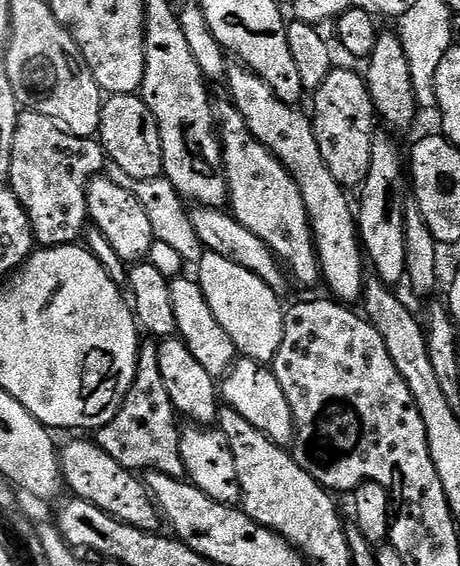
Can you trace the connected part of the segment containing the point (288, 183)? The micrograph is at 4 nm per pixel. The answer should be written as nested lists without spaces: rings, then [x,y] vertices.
[[[224,103],[218,109],[218,132],[220,134],[220,143],[224,147],[224,174],[228,176],[228,199],[230,202],[230,212],[233,217],[242,223],[242,227],[247,227],[249,231],[254,231],[270,251],[284,266],[290,274],[291,280],[300,285],[320,285],[322,278],[320,276],[320,260],[316,254],[316,241],[312,238],[312,228],[310,219],[306,215],[306,203],[302,203],[302,191],[298,191],[298,183],[278,163],[278,159],[246,127],[242,115],[230,103]]]

